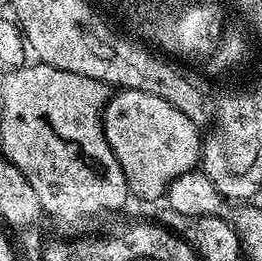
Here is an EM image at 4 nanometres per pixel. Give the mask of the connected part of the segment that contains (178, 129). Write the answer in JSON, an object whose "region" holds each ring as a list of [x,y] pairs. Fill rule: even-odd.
{"region":[[[118,91],[106,105],[103,123],[105,137],[115,158],[119,158],[127,186],[136,199],[162,199],[169,184],[194,171],[203,155],[203,136],[197,133],[195,120],[155,94]]]}

